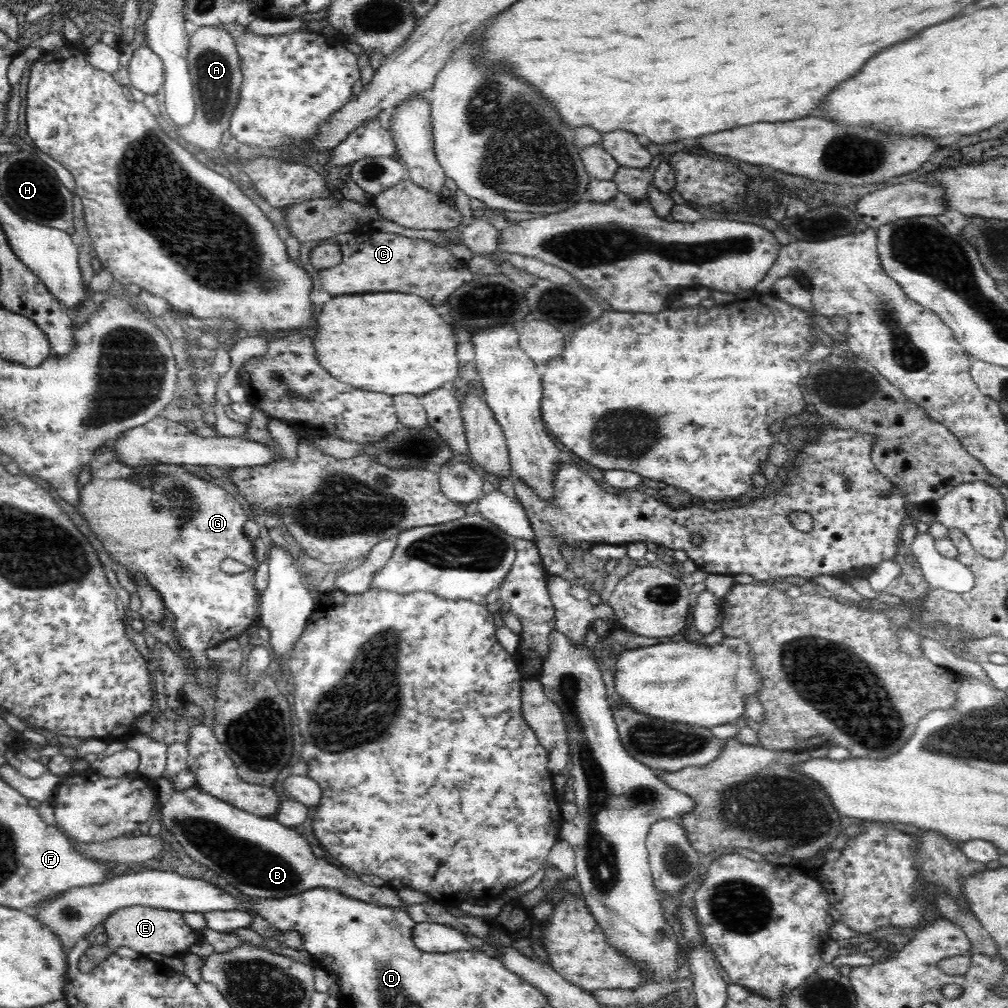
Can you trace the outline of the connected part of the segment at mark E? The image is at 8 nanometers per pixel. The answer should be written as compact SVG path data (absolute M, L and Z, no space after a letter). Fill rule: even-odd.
M132 906L114 911L103 924L109 938L106 946L112 950L124 946L146 955L158 952L164 956L184 957L189 952L187 948L203 942L200 933L184 921L180 911Z

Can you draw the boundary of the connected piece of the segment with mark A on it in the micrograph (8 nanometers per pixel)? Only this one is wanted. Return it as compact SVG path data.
M202 26L192 34L188 43L187 61L193 84L195 117L186 127L177 128L176 132L190 146L204 148L207 152L217 151L217 147L222 144L223 134L229 130L232 111L240 98L243 81L240 71L242 62L234 36L225 28L226 26Z

